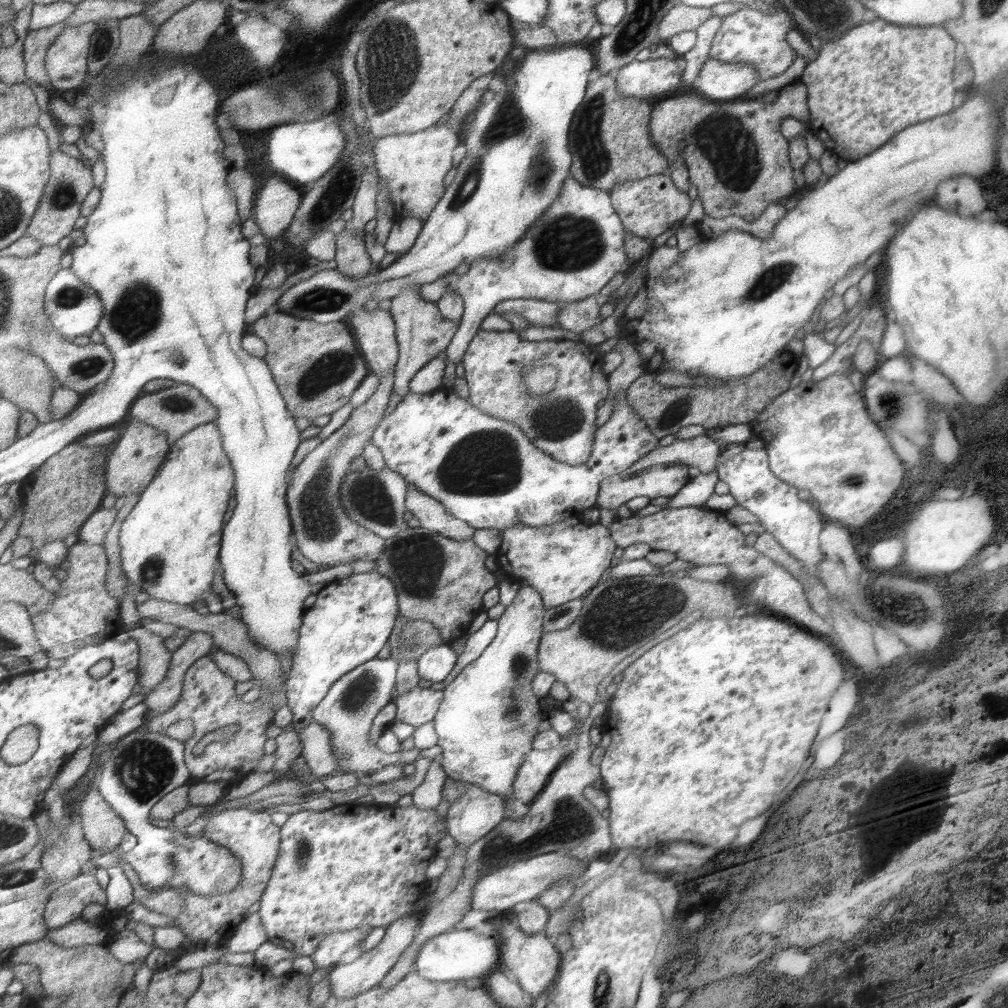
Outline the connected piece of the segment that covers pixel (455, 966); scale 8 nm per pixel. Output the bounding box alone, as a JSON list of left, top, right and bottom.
[415,930,501,982]

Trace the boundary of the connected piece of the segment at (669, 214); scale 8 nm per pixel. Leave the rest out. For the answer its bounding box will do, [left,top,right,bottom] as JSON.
[613,174,691,238]

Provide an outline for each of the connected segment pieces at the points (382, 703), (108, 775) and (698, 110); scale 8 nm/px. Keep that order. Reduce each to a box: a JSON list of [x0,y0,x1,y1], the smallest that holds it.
[[313,656,419,776],[93,726,243,894],[653,82,809,220]]

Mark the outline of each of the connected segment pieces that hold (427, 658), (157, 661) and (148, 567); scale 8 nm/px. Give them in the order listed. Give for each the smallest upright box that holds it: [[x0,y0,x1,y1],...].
[[419,644,459,684],[133,626,175,702],[123,422,237,614]]

